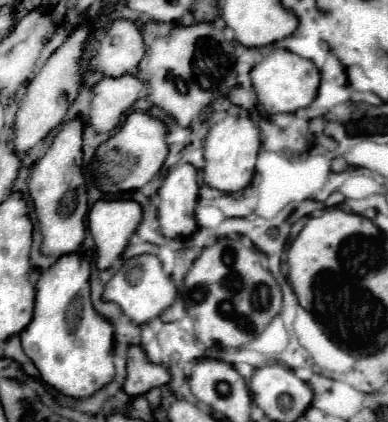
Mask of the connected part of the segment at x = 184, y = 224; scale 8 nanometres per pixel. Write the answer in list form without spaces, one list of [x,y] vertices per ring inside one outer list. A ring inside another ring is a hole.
[[[176,164],[168,170],[158,196],[160,232],[168,238],[188,238],[196,232],[194,206],[198,198],[196,168],[192,164]]]

